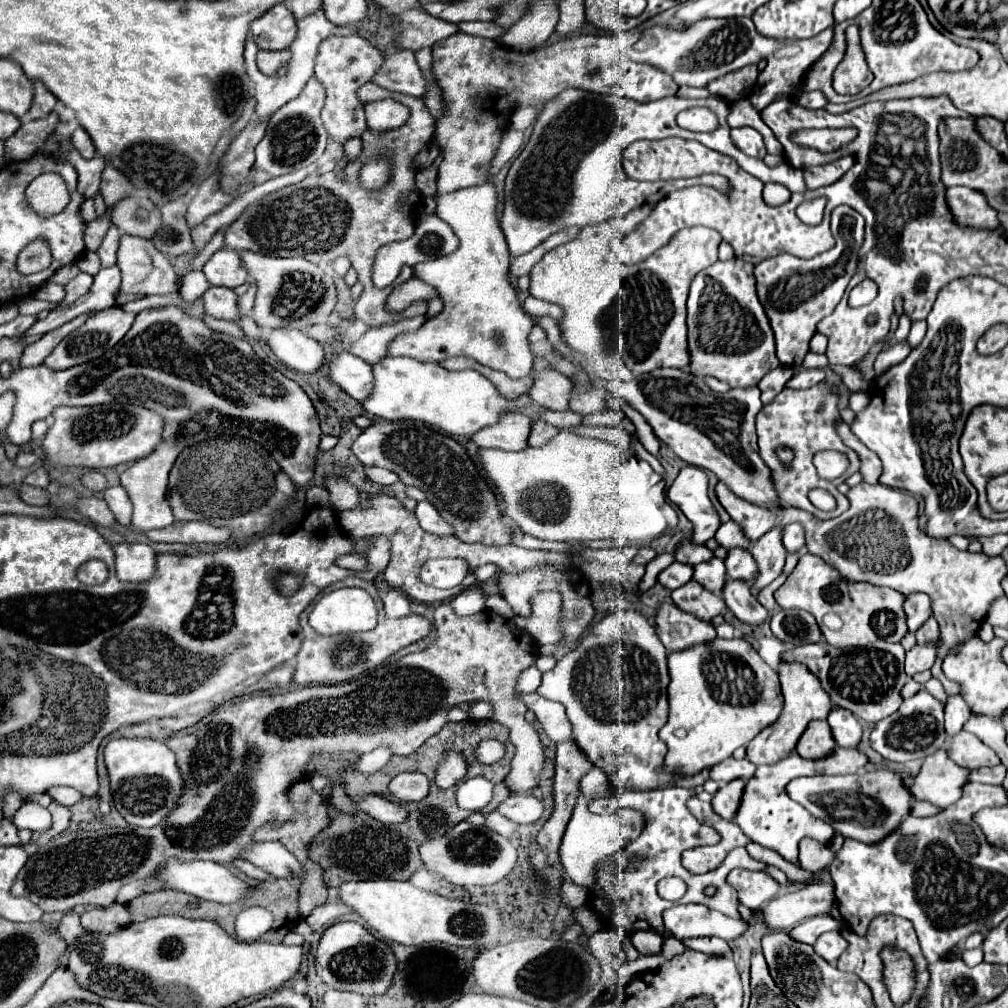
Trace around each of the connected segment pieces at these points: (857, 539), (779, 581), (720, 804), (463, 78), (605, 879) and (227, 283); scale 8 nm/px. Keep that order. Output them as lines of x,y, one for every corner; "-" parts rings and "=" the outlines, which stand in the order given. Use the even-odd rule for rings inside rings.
861,483
849,489
847,499
851,501
851,507
837,519
821,521
811,513
785,507
781,509
781,523
801,523
805,529
807,551
819,555
847,581
867,581
891,587
903,595
927,593
933,601
933,617
941,625
939,653
931,673
943,683
949,695
959,695
961,687
945,677
941,661
955,643
965,641
979,631
991,603
1005,595
1001,589
1001,581
1007,575
1005,561
1001,557
987,557
985,553
959,551
947,541
931,539
919,529
917,501
897,489
881,483
=
777,577
773,583
769,583
765,589
761,589
761,591
757,593
757,599
759,599
769,611
775,611
775,609
777,609
777,603
775,603
775,599
773,599
773,593
783,585
783,581
785,581
785,577
=
737,779
737,781
731,781
727,785
723,785
715,795
713,795
713,809
723,817
723,819
733,819
735,813
737,813
737,807
739,807
739,799
741,799
741,791
745,787
745,781
=
459,31
433,47
431,73
435,85
441,89
445,105
443,115
437,117
433,137
443,151
443,159
437,173
437,193
433,197
423,197
419,215
433,213
439,195
487,181
491,161
509,127
509,119
521,105
541,107
571,87
635,101
663,99
675,95
679,89
661,69
647,63
635,63
623,51
617,51
611,43
611,35
573,35
533,51
513,51
493,39
=
669,785
665,789
653,789
653,791
621,791
615,795
617,797
617,805
619,807
629,807
629,809
637,809
645,815
645,829
641,833
639,839
635,839
633,843
627,845
627,855
643,855
645,861
641,863
639,871
635,873
627,873
627,877
617,875
617,861
613,861
607,871
601,871
607,863
601,863
599,869
599,883
589,889
589,903
587,907
597,915
597,919
601,923
609,923
615,927
619,927
625,933
635,933
635,931
653,931
665,937
671,937
669,929
663,923
663,911
673,907
675,903
665,901
657,895
657,883
665,877
681,877
687,883
687,893
683,897
683,903
703,903
709,905
711,909
717,909
729,917
741,917
739,915
739,897
737,891
727,883
727,873
735,867
745,867
745,869
755,869
755,871
765,871
767,865
755,861
753,857
749,857
745,847
737,847
733,849
725,861
721,863
721,867
713,869
706,874
692,874
681,865
681,853
685,849
691,847
699,847
699,845
713,845
715,841
719,841
717,833
711,827
701,827
699,821
689,813
687,809
687,801
693,797
693,791
683,789
679,785
-
707,885
715,885
717,887
717,895
715,897
705,897
703,889
=
219,249
213,253
213,257
205,263
203,273
211,285
223,285
229,289
235,289
247,281
245,263
233,249

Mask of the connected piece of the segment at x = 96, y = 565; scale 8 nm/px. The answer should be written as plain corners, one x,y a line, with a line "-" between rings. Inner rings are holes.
87,561
79,567
77,577
85,585
97,585
107,581
107,565
103,561

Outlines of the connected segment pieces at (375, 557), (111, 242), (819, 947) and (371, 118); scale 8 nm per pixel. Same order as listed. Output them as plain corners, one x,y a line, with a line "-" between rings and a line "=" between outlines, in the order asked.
383,535
375,537
373,547
367,551
367,559
369,559
369,569
357,575
367,581
373,581
389,565
389,539
=
111,225
101,247
97,249
97,255
101,257
101,265
103,267
113,267
117,263
117,247
119,247
119,237
121,237
121,231
=
827,931
827,933
823,933
823,935
817,939
817,943
813,945
815,953
821,955
821,957
823,957
827,963
831,963
831,965
837,963
837,959
841,957
841,953
843,953
847,947
849,947
849,945
847,945
847,941
841,937
839,931
=
393,99
371,101
365,105
365,113
367,113
367,127
373,133
397,129
407,121
407,107

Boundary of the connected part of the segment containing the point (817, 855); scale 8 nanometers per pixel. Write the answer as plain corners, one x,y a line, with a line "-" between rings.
805,837
801,843
801,853
799,859
805,859
803,867
809,871
823,871
829,869
829,865
833,863
833,851
827,849
825,845
821,845
819,841
813,841
809,837

